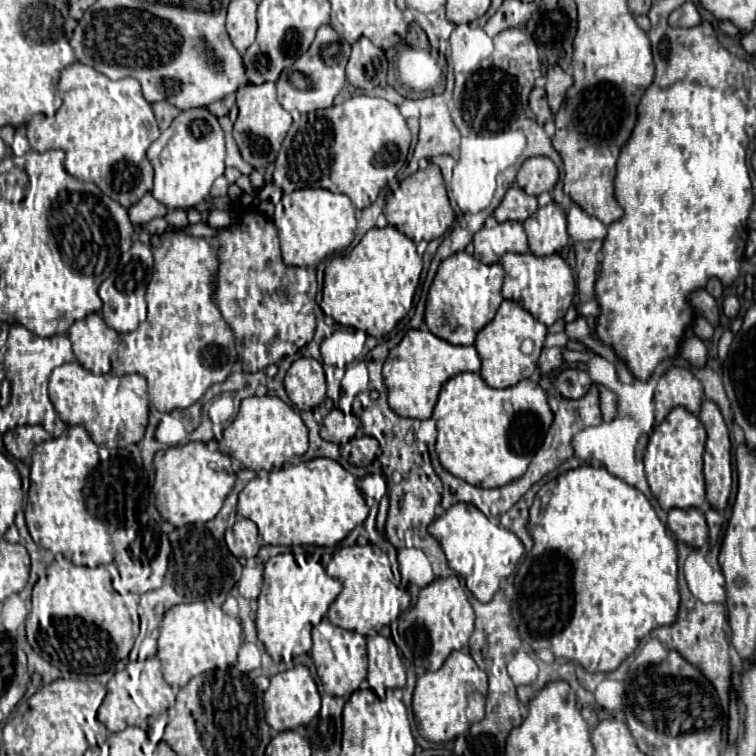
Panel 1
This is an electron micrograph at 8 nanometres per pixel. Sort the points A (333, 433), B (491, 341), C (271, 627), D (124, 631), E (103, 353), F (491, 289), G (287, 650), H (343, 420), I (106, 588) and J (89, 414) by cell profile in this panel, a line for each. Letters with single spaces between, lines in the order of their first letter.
A H
B
C G
D I
E
F
J

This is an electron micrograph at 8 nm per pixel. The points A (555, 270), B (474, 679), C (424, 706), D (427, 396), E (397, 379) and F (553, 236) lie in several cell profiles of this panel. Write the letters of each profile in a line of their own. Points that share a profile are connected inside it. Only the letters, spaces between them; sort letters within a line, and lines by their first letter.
A
B C
D E
F

